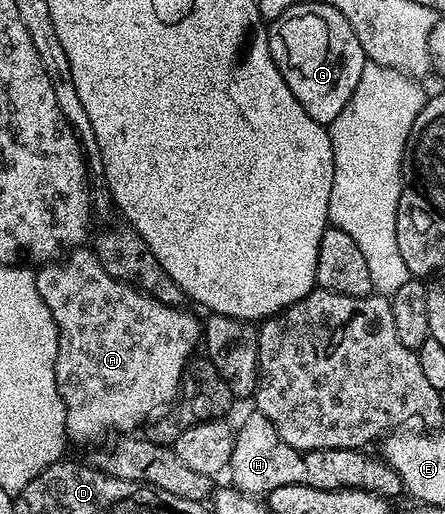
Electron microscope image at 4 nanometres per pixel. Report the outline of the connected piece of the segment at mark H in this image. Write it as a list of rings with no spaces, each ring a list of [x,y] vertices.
[[[253,411],[251,415],[241,422],[240,428],[235,429],[230,463],[231,483],[248,496],[264,498],[278,490],[278,486],[314,486],[314,490],[357,488],[385,498],[393,498],[405,491],[402,478],[383,458],[375,460],[367,456],[367,451],[355,448],[323,448],[303,452],[294,446],[286,446],[278,430],[274,430],[272,423],[261,412]]]

